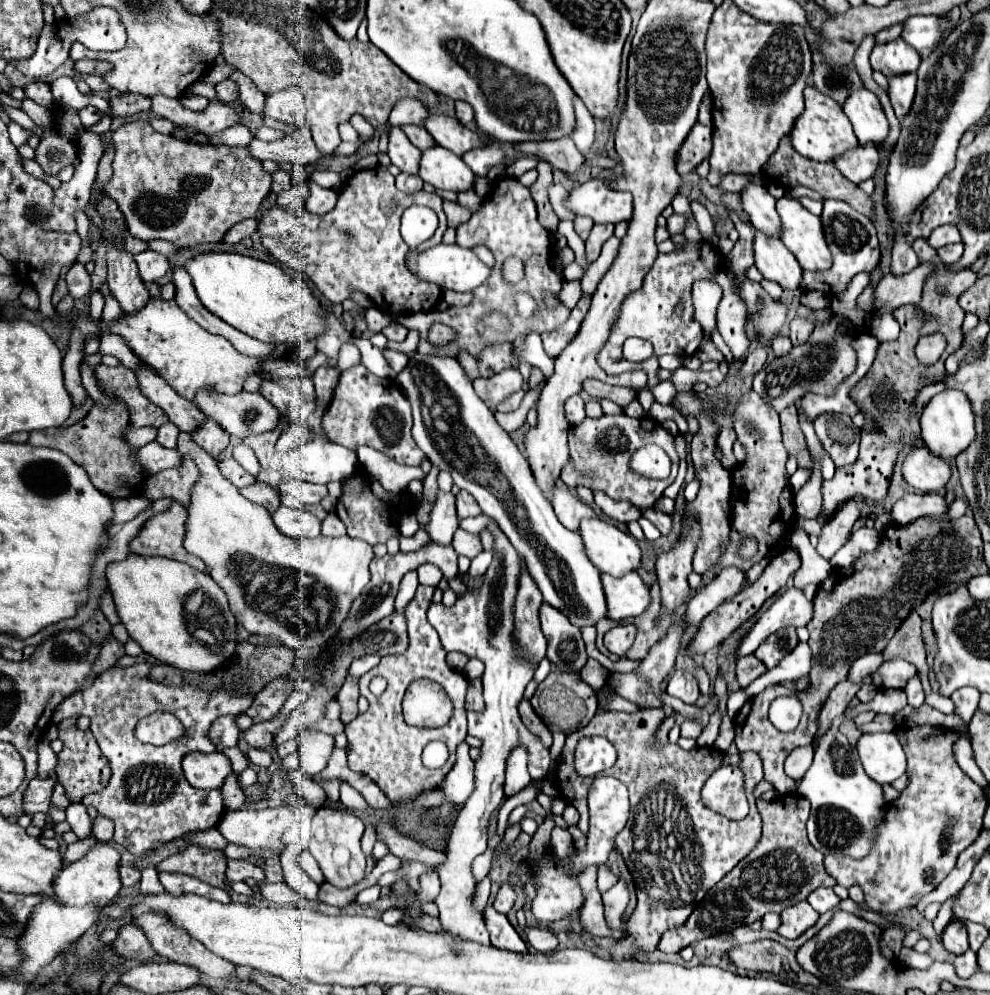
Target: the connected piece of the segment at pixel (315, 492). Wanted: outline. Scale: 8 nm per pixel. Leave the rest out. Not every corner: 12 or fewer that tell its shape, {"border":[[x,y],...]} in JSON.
{"border":[[301,483],[303,503],[319,503],[327,495],[325,485]]}

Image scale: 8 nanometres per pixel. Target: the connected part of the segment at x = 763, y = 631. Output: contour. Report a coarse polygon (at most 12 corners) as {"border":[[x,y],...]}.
{"border":[[791,587],[743,635],[735,655],[755,653],[781,627],[803,627],[813,603]]}

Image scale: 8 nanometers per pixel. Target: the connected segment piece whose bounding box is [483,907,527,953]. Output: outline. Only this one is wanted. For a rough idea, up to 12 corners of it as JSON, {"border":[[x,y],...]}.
{"border":[[493,907],[483,919],[495,947],[527,951],[527,945],[505,915]]}

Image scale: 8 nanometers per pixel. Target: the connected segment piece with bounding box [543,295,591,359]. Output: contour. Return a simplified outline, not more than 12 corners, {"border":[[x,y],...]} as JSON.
{"border":[[581,295],[567,323],[543,333],[545,353],[555,359],[579,333],[591,297]]}

